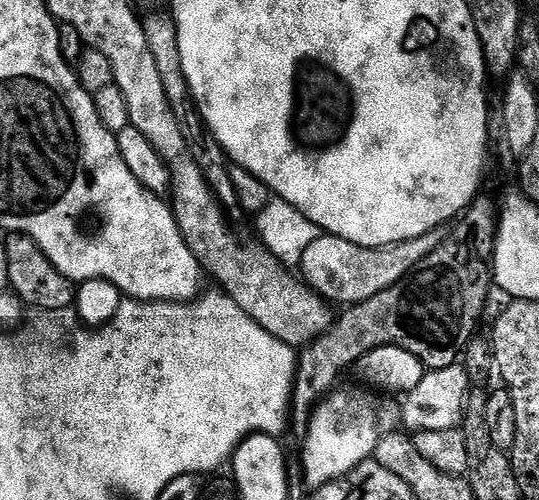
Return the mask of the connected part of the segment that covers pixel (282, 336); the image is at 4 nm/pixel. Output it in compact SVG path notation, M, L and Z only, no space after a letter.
M182 142L162 145L161 153L171 172L169 203L175 213L175 220L185 233L187 244L201 259L202 265L206 269L208 267L224 284L222 287L226 295L270 336L276 336L278 340L292 346L306 346L322 336L333 323L333 315L326 308L328 305L306 283L298 284L290 276L292 273L267 248L242 244L231 233L231 228L223 217L224 209L202 176L197 162L187 151L187 145Z

